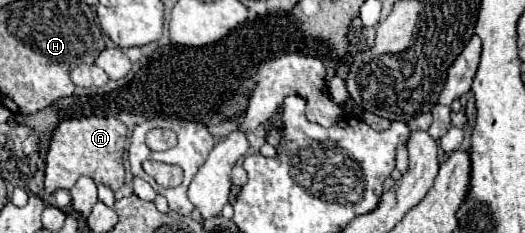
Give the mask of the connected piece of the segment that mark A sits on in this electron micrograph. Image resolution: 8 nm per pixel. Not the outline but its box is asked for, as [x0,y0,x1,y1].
[45,117,127,193]

